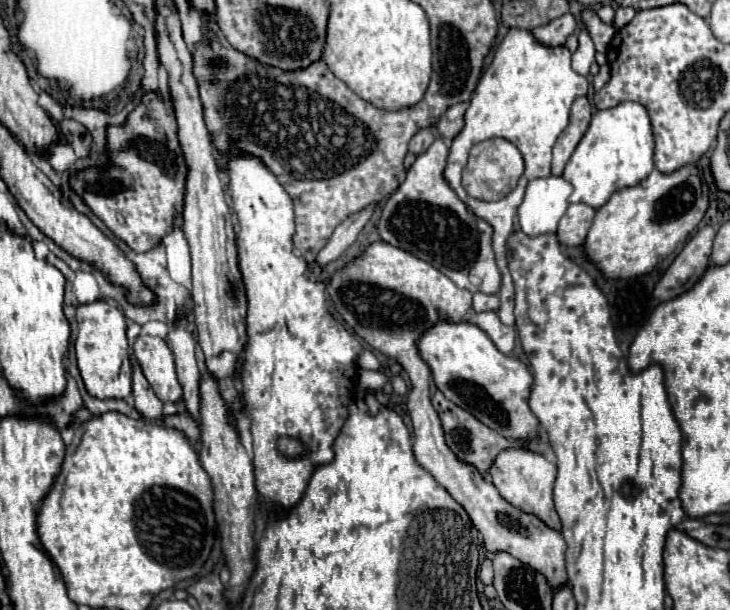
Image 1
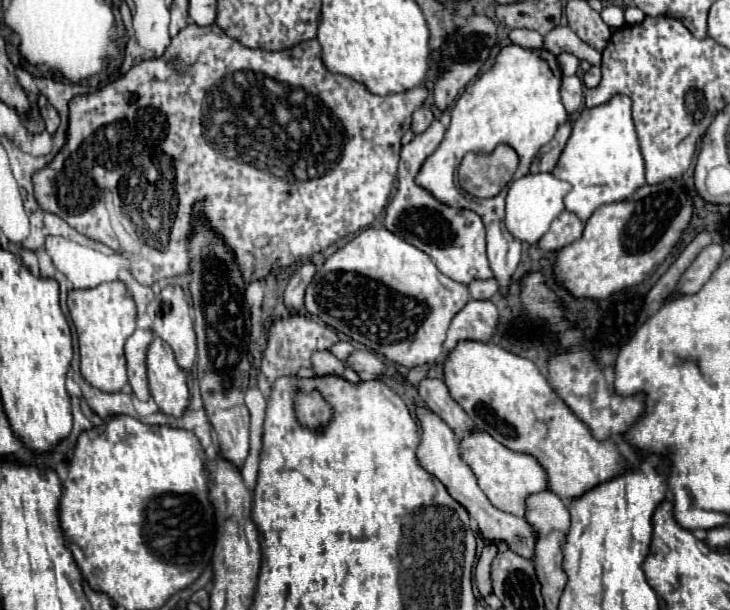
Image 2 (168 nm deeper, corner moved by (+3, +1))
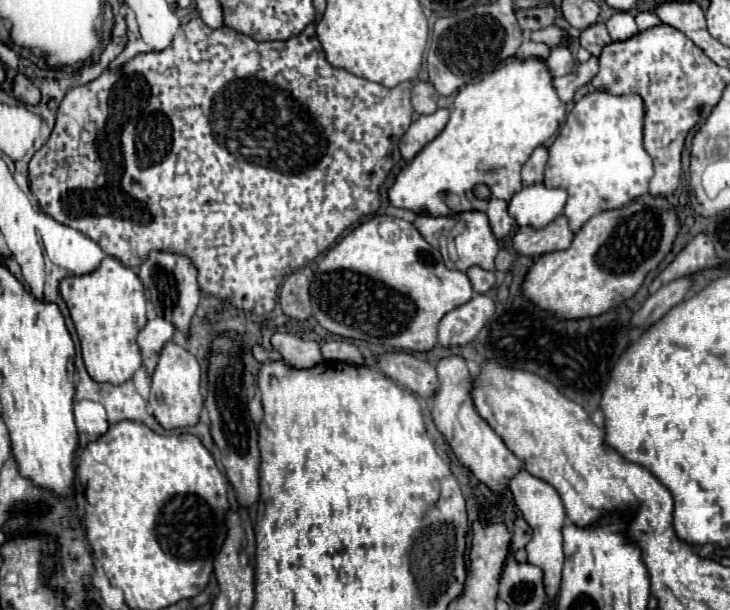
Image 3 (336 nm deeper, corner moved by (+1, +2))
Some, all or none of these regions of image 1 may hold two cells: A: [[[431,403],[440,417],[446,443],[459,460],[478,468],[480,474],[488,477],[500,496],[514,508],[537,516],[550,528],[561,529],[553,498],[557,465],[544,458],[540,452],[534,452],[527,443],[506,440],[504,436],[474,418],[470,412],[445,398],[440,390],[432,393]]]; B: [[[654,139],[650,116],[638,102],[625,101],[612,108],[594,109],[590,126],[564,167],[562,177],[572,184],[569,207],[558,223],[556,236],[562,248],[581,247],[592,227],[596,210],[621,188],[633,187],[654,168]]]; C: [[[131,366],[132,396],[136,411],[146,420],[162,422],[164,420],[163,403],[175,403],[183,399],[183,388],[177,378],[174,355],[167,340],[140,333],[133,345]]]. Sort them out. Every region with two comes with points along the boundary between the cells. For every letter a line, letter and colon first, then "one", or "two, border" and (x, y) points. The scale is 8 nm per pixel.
A: two, border (528, 445), (506, 447), (489, 466), (486, 472), (488, 476)
B: two, border (569, 203), (586, 203), (595, 210)
C: two, border (132, 355), (138, 362), (143, 376), (153, 393), (162, 403)

